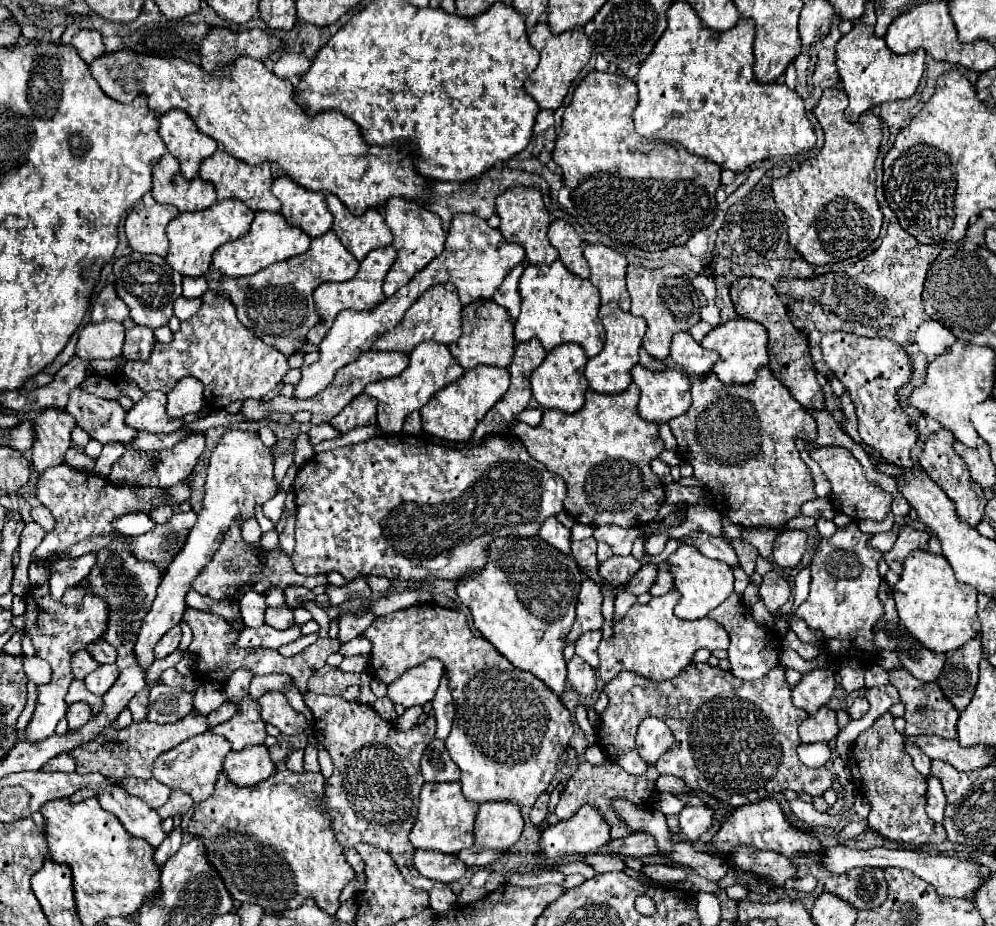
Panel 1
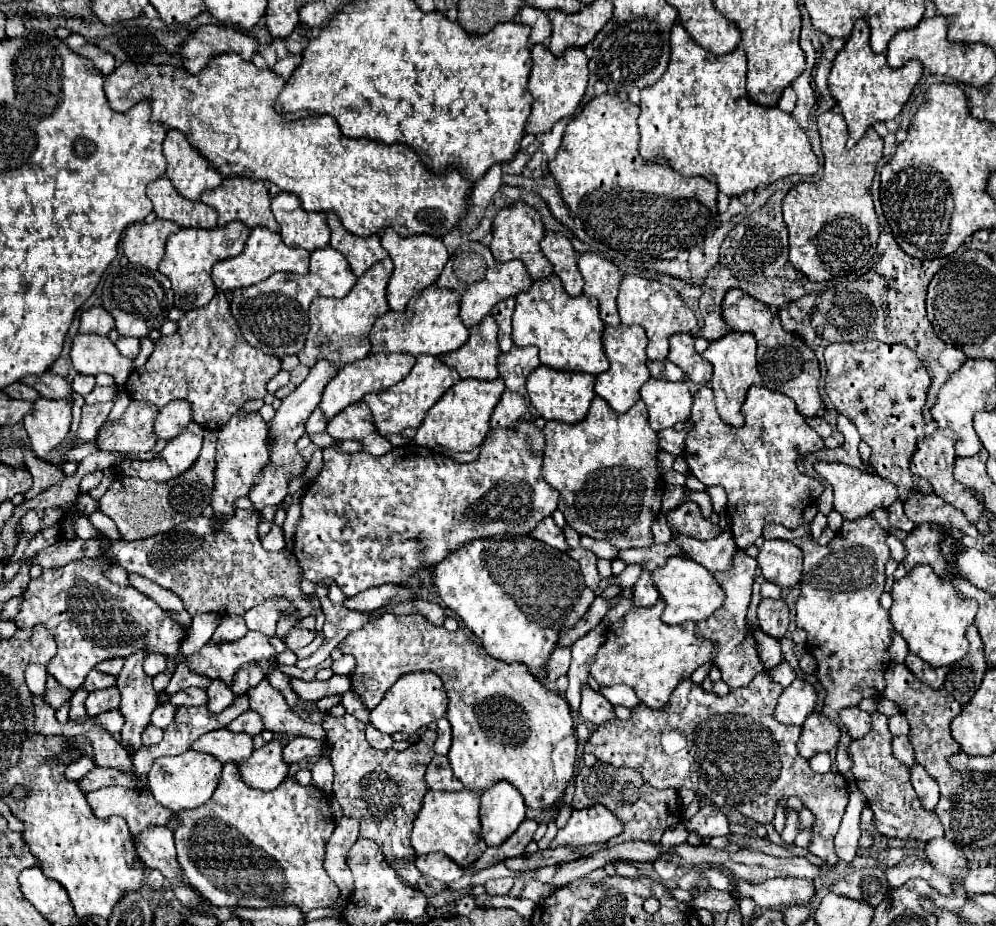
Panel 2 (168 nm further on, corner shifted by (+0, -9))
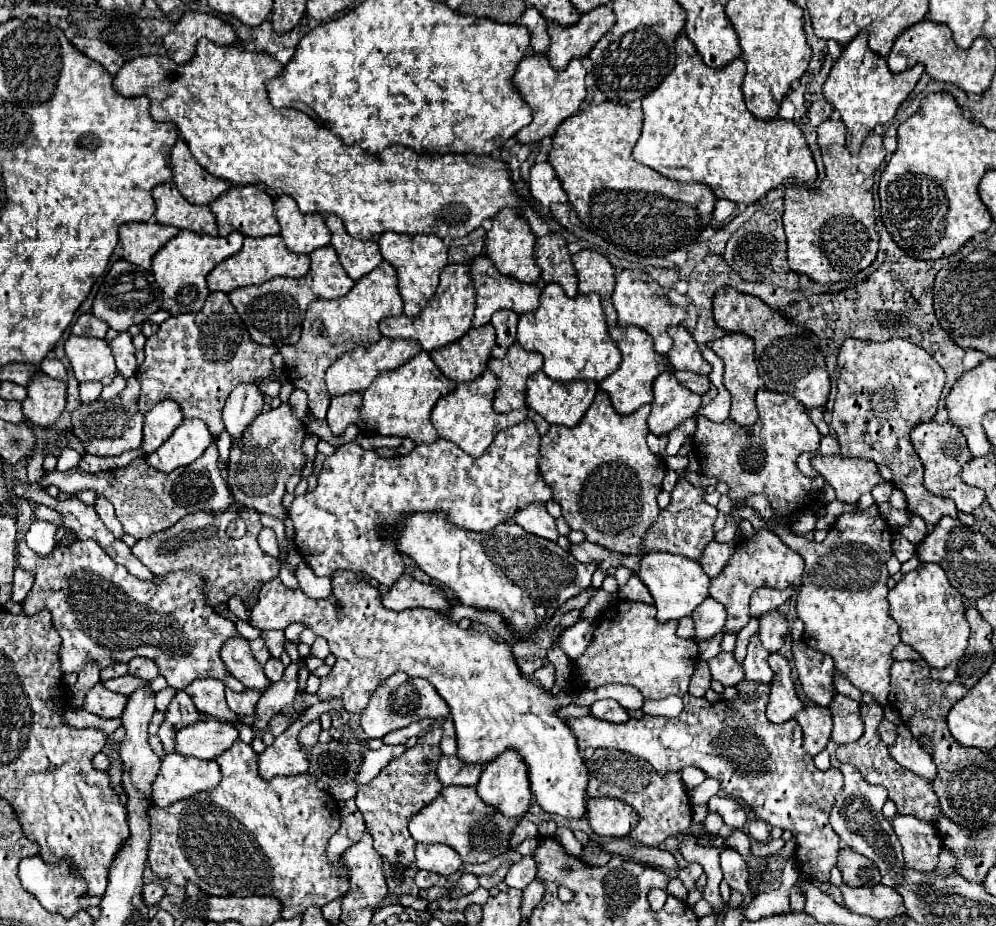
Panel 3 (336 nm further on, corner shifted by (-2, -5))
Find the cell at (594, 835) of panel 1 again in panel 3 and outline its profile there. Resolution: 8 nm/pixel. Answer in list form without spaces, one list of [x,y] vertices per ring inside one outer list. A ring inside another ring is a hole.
[[[596,797],[588,799],[588,823],[600,837],[628,837],[638,825],[638,813],[622,799]]]

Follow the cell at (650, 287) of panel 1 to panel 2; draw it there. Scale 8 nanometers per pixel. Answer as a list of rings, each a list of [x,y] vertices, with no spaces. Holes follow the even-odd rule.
[[[628,275],[620,283],[620,293],[618,293],[618,313],[620,321],[624,325],[642,325],[648,335],[648,359],[650,361],[662,361],[668,355],[668,339],[674,333],[692,333],[696,329],[696,315],[686,303],[680,299],[678,291],[672,289],[670,285],[664,285],[660,281],[650,281],[642,279],[638,275]]]

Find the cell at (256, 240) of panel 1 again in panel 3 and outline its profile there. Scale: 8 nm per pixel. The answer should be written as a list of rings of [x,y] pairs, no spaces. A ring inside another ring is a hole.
[[[280,235],[256,237],[256,239],[246,237],[242,249],[236,255],[218,263],[208,273],[208,287],[210,287],[210,291],[230,293],[238,287],[260,285],[272,277],[304,277],[308,273],[308,269],[310,269],[310,259],[306,255],[296,255],[296,253],[288,251]]]

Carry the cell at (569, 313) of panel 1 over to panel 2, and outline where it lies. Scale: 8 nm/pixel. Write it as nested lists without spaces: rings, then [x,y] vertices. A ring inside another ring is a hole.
[[[556,275],[534,281],[526,291],[516,295],[516,311],[512,315],[512,341],[518,347],[534,345],[540,349],[540,361],[552,369],[560,371],[584,371],[590,375],[598,375],[608,369],[608,359],[602,347],[602,329],[604,321],[598,315],[598,301],[588,295],[570,297],[564,291],[562,281]]]

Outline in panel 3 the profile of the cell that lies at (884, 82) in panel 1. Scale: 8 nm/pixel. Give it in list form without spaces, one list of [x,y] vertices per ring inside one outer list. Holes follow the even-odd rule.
[[[862,31],[844,47],[840,59],[830,69],[830,75],[822,87],[822,95],[840,113],[840,119],[846,125],[846,147],[850,153],[856,153],[860,149],[868,131],[872,131],[876,125],[888,123],[896,115],[900,103],[910,95],[922,71],[924,67],[918,63],[908,71],[892,73],[886,67],[886,61],[880,55],[872,53],[868,47],[868,33]]]

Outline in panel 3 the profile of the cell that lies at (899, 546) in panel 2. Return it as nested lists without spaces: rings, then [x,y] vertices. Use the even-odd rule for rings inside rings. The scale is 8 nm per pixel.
[[[894,535],[892,549],[894,549],[894,555],[898,557],[900,563],[904,563],[904,561],[908,561],[908,559],[912,559],[916,555],[916,547],[908,539],[904,539],[902,535]]]

